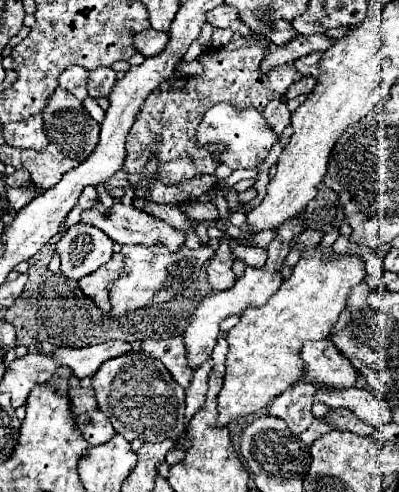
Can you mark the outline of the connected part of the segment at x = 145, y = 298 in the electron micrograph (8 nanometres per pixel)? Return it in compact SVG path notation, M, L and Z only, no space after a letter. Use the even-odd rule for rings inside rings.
M123 246L121 254L123 254L123 274L119 276L119 280L115 280L113 288L109 290L109 298L113 306L109 316L115 320L127 316L137 308L163 304L177 298L199 278L199 270L213 256L213 250L181 248L179 252L173 254L173 252L165 252L165 248L153 248L153 246Z

